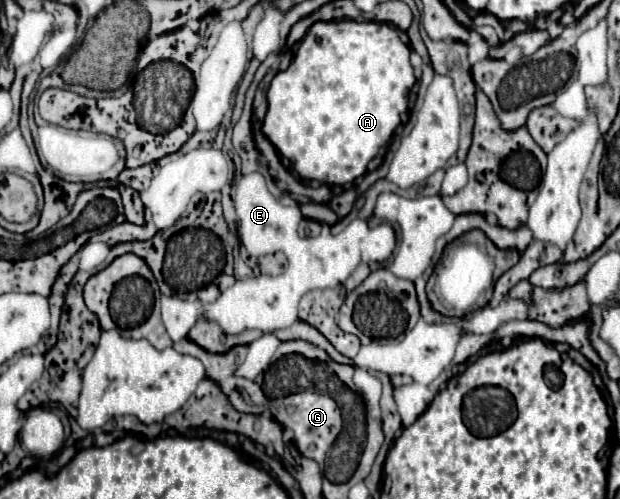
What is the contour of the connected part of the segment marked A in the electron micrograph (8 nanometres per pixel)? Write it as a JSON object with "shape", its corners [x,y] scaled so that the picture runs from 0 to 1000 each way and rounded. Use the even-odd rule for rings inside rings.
{"shape":[[[573,40],[508,44],[498,56],[495,72],[485,80],[479,108],[476,108],[473,124],[466,128],[466,136],[460,144],[450,144],[434,172],[434,184],[431,184],[434,220],[431,220],[431,232],[424,240],[424,269],[437,281],[437,289],[447,297],[447,305],[469,325],[473,345],[485,361],[518,365],[518,369],[527,369],[527,373],[563,369],[576,353],[585,353],[592,345],[592,329],[608,313],[608,305],[634,273],[637,257],[647,248],[647,228],[656,224],[656,216],[660,216],[660,184],[663,184],[666,168],[669,168],[669,148],[666,148],[666,136],[663,136],[663,124],[660,124],[660,96],[656,96],[656,88],[647,84],[644,64],[634,52],[618,48],[618,44],[573,44]]]}

